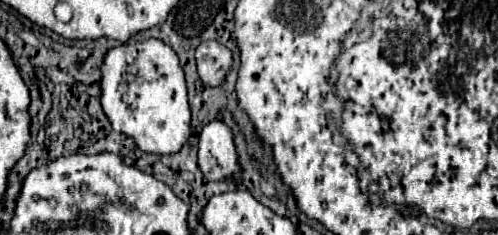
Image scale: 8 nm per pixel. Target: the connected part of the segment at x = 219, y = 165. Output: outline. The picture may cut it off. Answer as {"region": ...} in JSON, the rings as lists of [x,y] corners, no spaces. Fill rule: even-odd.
{"region":[[[220,120],[206,124],[200,132],[198,168],[208,180],[224,180],[238,172],[232,132]]]}

